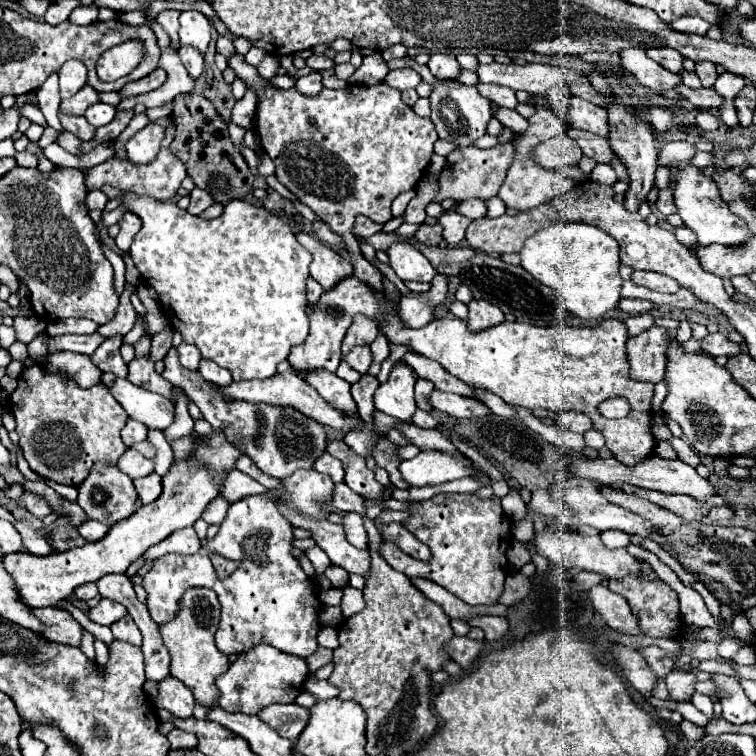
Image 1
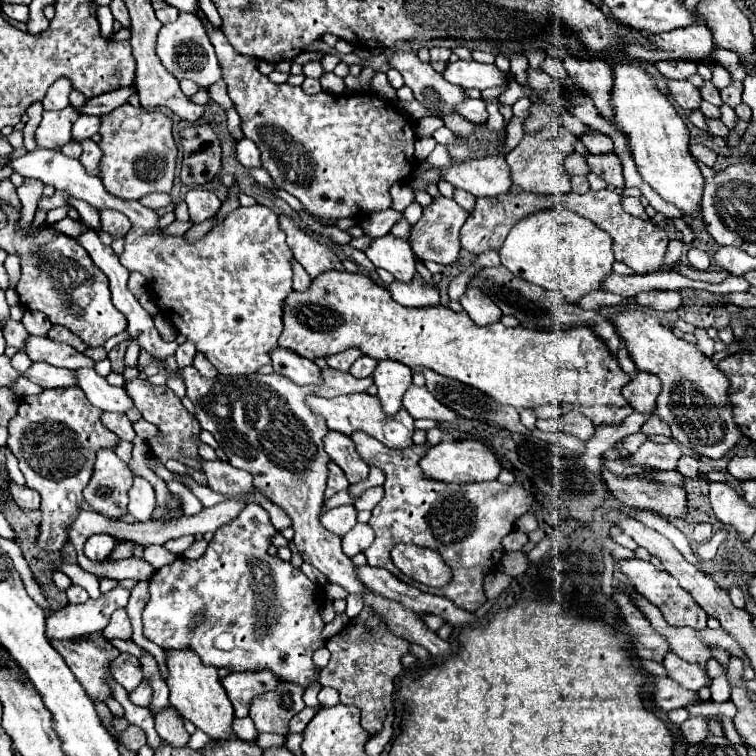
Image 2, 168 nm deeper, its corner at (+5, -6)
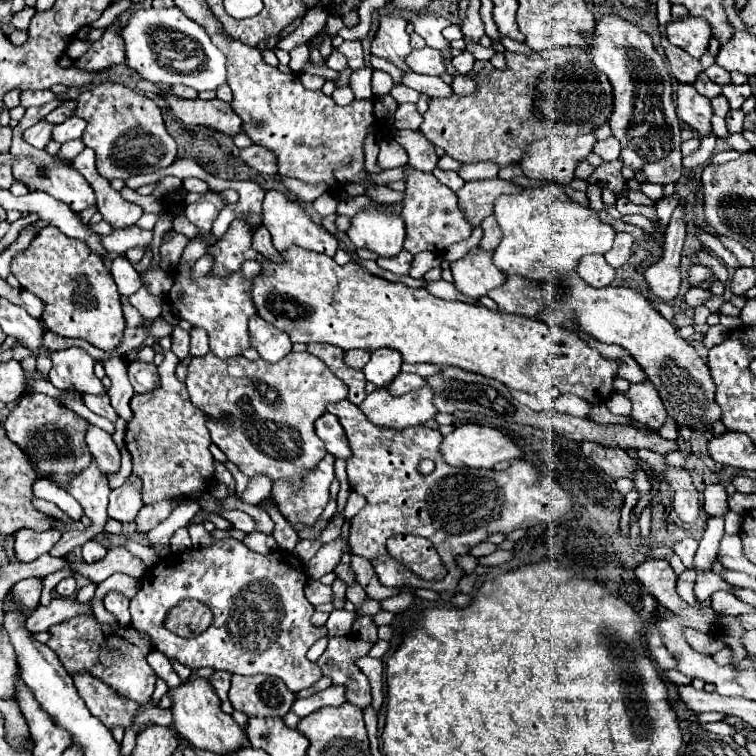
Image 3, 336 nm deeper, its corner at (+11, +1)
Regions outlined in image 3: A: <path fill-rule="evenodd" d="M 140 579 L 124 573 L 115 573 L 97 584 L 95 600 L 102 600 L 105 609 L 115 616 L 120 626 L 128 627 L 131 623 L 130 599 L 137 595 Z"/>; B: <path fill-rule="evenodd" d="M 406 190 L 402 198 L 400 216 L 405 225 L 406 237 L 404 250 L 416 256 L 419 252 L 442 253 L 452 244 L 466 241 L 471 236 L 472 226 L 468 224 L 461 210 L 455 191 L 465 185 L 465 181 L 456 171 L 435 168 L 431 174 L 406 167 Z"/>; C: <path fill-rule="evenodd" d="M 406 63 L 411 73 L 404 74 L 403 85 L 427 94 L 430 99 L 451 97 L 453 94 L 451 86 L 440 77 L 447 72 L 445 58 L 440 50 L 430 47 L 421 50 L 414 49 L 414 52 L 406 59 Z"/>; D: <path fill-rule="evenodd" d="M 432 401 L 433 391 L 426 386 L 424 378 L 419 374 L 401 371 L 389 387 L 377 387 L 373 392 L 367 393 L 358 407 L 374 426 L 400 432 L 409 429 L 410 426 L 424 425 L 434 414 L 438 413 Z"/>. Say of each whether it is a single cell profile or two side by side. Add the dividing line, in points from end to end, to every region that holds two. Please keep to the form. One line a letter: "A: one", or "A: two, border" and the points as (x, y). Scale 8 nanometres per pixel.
A: two, border (129, 599), (122, 593), (113, 591), (102, 600)
B: two, border (432, 173), (443, 183), (454, 192)
C: two, border (411, 72), (425, 74), (439, 76)
D: two, border (425, 386), (423, 385), (415, 392), (407, 392), (402, 395), (392, 395), (386, 387)

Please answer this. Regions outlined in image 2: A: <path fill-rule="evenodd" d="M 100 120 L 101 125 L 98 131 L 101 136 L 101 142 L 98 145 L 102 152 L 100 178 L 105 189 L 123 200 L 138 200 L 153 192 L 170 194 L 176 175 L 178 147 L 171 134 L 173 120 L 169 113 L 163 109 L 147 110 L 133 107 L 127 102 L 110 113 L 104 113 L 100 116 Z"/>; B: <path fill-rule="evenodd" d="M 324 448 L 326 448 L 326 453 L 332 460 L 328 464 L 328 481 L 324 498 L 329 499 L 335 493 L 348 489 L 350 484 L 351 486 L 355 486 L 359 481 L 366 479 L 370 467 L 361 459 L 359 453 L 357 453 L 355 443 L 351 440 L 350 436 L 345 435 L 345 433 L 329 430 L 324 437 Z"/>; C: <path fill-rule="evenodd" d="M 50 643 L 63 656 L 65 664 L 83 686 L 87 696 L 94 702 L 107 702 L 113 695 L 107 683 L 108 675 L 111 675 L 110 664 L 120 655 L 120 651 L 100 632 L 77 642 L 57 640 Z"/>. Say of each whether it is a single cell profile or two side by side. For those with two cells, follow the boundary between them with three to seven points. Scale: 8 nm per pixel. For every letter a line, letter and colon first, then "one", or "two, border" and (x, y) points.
A: one
B: two, border (332, 461), (344, 472), (346, 479), (350, 483)
C: one

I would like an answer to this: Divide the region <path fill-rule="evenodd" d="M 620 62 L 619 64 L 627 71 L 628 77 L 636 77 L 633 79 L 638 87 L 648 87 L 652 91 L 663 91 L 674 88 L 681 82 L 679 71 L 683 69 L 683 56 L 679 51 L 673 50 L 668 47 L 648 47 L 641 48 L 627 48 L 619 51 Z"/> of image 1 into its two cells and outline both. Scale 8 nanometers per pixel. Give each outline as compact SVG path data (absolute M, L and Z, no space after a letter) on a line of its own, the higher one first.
M648 47L645 48L645 51L650 59L672 73L679 73L683 69L683 56L680 55L679 51L668 47Z
M627 48L619 51L619 64L627 71L638 87L648 87L652 91L674 88L681 82L679 73L672 73L646 55L645 49Z

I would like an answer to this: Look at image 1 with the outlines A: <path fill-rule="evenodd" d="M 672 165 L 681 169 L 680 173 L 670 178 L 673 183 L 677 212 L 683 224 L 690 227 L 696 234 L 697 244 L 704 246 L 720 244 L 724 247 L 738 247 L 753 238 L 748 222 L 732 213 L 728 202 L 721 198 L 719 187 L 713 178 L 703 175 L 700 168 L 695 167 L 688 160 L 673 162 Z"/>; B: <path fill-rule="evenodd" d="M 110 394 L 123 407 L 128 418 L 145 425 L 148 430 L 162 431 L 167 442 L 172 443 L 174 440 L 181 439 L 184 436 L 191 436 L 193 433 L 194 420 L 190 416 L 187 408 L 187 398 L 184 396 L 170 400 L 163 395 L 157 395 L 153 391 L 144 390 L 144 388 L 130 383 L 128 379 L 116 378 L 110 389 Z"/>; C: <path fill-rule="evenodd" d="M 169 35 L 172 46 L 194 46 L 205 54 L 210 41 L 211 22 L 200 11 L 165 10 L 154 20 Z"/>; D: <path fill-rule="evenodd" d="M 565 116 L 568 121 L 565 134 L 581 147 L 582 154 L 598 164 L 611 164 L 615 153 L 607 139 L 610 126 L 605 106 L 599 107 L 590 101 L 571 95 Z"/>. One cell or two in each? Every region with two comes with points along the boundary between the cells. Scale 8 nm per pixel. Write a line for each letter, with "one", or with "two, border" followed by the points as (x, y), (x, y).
A: one
B: two, border (175, 400), (173, 402), (175, 404), (175, 418), (163, 432)
C: two, border (181, 12), (178, 16), (178, 35), (181, 45)
D: two, border (568, 125), (589, 130), (592, 133), (606, 137)

